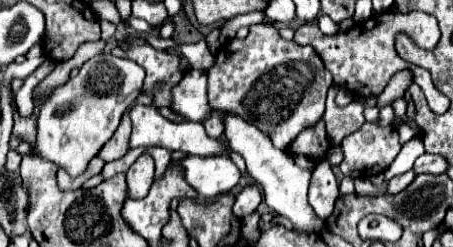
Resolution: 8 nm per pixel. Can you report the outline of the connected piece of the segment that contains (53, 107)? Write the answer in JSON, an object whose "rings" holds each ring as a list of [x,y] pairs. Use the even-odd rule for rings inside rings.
{"rings":[[[99,54],[85,62],[79,74],[61,88],[55,88],[41,108],[35,144],[39,154],[59,164],[71,176],[81,176],[103,144],[111,140],[129,105],[125,104],[125,98],[135,100],[139,96],[145,76],[145,70],[139,64],[113,54]]]}

